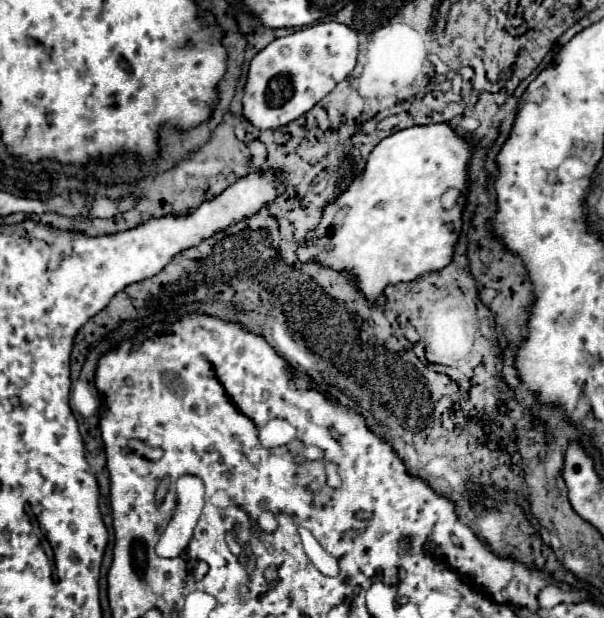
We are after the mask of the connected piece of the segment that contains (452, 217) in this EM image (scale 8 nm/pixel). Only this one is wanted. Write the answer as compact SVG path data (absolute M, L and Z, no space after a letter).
M449 124L411 126L381 140L367 158L363 176L359 180L353 180L351 188L347 188L347 192L343 192L339 200L335 200L335 204L329 204L323 210L323 218L317 230L309 234L311 244L297 248L299 260L307 262L311 258L317 258L325 266L355 276L369 300L383 300L383 288L389 284L415 280L425 272L445 268L455 254L455 246L463 228L461 218L467 198L463 196L457 208L445 210L441 206L441 196L449 188L459 188L463 194L467 192L469 160L475 146L475 140L467 142L467 138L457 134Z

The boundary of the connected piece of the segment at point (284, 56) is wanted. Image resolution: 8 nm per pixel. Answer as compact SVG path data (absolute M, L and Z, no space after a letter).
M339 22L305 26L273 40L253 56L241 96L243 116L257 130L275 130L297 120L345 80L357 60L357 34Z

